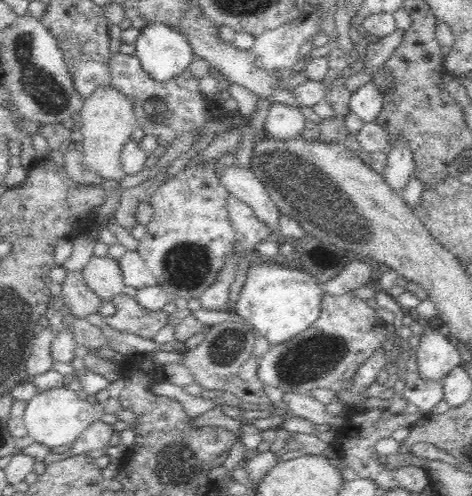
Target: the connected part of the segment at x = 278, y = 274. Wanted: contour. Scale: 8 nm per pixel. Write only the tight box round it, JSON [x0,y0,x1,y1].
[234,259,323,348]

